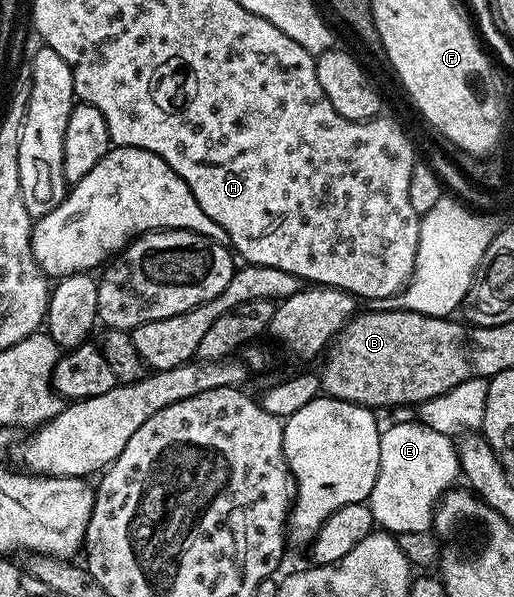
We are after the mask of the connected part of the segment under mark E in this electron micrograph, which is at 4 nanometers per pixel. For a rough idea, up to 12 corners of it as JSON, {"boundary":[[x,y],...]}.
{"boundary":[[381,430],[368,504],[379,530],[427,531],[460,481],[451,434]]}

